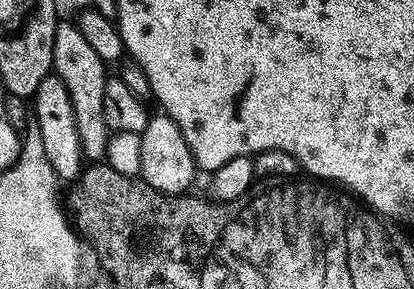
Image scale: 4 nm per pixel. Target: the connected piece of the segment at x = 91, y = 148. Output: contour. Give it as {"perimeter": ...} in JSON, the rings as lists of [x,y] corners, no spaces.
{"perimeter":[[[61,21],[54,32],[52,69],[62,80],[62,84],[66,84],[66,92],[70,92],[70,104],[73,105],[81,155],[88,160],[103,159],[110,131],[106,124],[106,116],[102,116],[102,92],[106,92],[109,75],[104,74],[106,63],[100,59],[98,52],[94,52],[94,48],[90,48],[80,29],[71,21]]]}

